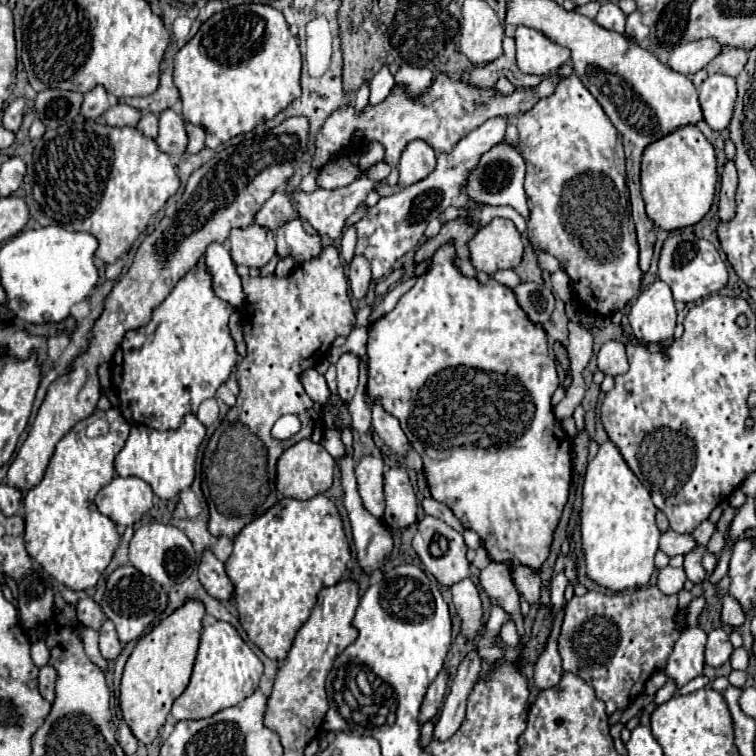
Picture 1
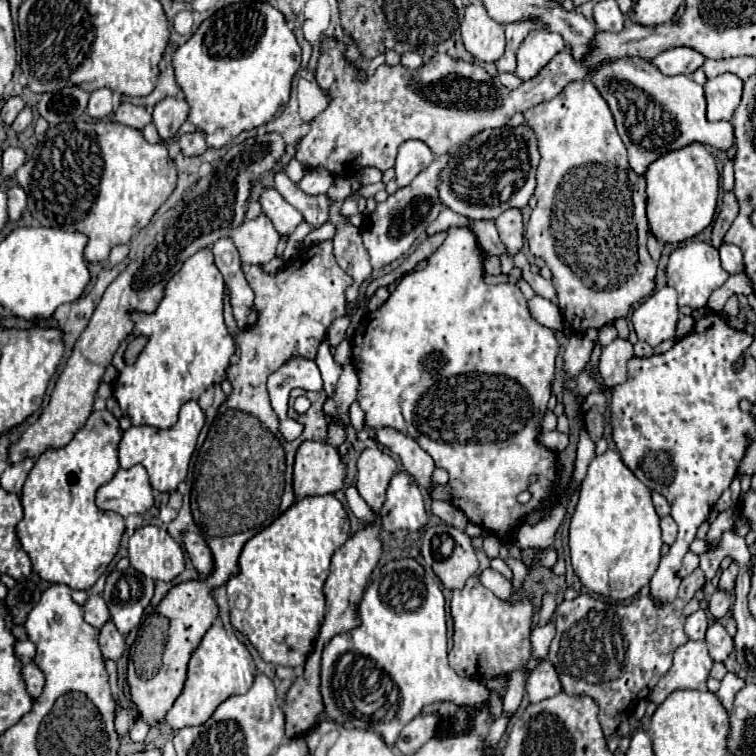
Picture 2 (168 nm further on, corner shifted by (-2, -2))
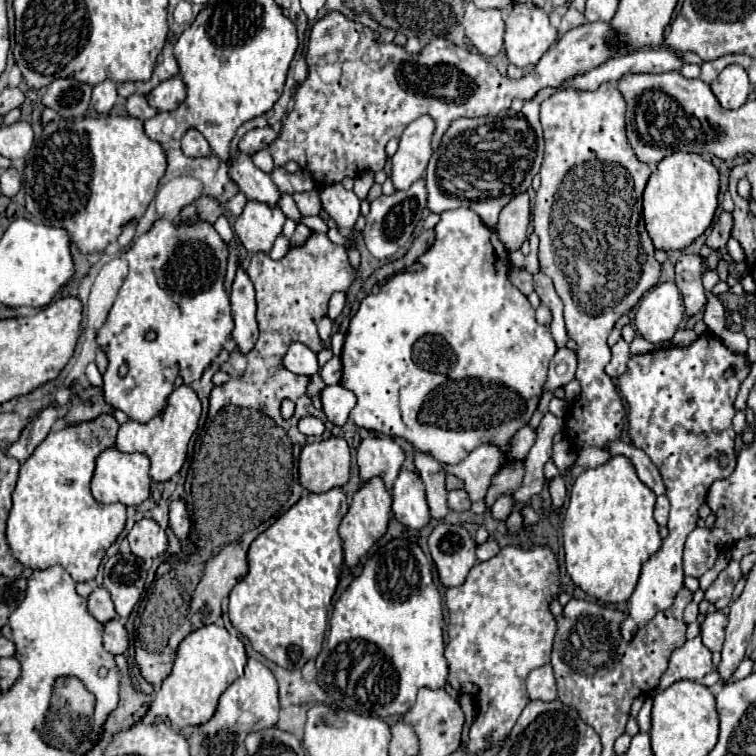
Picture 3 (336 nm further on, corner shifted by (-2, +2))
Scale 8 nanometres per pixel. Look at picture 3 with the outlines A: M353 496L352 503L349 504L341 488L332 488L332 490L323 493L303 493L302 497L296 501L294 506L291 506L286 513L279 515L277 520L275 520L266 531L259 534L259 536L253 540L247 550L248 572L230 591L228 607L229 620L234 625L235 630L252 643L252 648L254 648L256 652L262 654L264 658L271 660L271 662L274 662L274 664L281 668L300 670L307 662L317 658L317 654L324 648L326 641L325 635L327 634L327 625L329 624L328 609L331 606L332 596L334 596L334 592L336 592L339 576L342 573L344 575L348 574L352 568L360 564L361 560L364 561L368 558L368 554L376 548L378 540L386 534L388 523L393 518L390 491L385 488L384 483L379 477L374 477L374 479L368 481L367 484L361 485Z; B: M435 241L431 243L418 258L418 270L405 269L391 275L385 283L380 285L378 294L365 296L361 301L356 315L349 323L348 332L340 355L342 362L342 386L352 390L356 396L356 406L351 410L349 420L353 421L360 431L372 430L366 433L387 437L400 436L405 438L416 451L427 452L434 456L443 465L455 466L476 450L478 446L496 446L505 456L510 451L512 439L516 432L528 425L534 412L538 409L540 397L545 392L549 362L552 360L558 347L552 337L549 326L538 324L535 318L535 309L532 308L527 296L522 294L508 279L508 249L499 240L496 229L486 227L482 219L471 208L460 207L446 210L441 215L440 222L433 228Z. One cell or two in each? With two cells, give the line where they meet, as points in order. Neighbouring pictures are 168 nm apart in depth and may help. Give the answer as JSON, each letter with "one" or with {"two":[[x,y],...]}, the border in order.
{"A":{"two":[[349,504],[338,526],[338,535],[342,548],[342,572]]},"B":"one"}

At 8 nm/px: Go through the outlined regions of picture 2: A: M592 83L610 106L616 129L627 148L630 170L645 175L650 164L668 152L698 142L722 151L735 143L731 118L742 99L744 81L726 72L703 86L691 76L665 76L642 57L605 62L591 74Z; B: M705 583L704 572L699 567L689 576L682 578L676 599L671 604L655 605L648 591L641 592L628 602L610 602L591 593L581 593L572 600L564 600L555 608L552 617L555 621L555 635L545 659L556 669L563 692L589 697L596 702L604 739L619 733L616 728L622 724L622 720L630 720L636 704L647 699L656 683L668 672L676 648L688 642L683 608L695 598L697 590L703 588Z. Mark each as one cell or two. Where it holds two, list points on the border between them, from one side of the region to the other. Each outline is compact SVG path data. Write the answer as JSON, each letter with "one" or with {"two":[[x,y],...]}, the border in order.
{"A":{"two":[[703,86],[706,101],[706,118],[709,121],[721,119],[730,121]]},"B":"one"}

